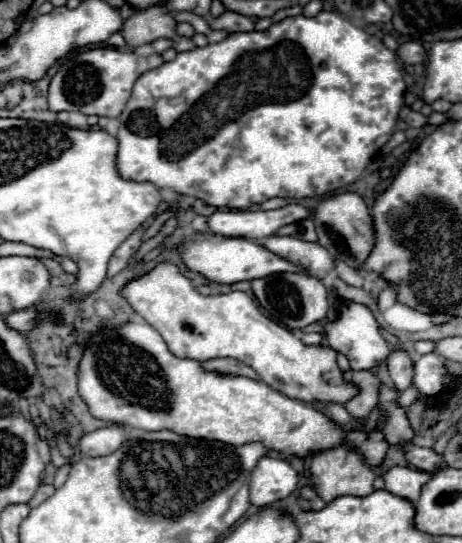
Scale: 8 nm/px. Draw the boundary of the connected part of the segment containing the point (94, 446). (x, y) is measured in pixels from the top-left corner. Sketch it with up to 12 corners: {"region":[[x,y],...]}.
{"region":[[112,424],[80,438],[84,456],[114,454],[128,438]]}

